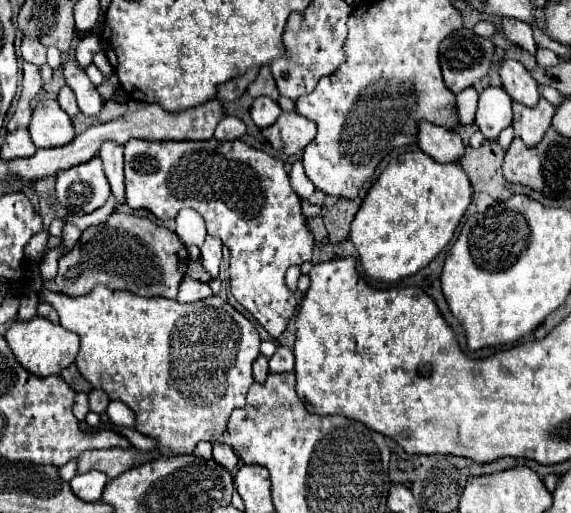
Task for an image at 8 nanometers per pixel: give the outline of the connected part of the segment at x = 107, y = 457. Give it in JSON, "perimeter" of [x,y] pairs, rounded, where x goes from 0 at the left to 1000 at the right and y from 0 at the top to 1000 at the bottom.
{"perimeter":[[[193,873],[193,877],[151,877],[137,889],[137,924],[175,916],[186,920],[189,932],[203,932],[214,920],[228,916],[238,904],[238,881],[235,877],[214,877],[214,873]]]}

